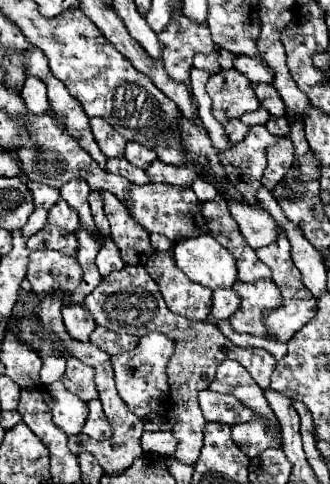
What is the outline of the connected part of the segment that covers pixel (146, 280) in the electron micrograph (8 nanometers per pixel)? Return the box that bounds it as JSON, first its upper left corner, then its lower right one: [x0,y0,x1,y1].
[85,265,277,463]

